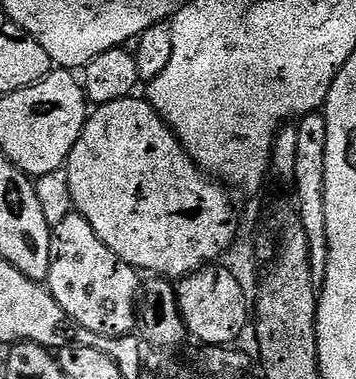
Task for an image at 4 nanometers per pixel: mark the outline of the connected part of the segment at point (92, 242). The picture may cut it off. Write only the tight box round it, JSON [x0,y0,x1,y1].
[45,211,141,337]

